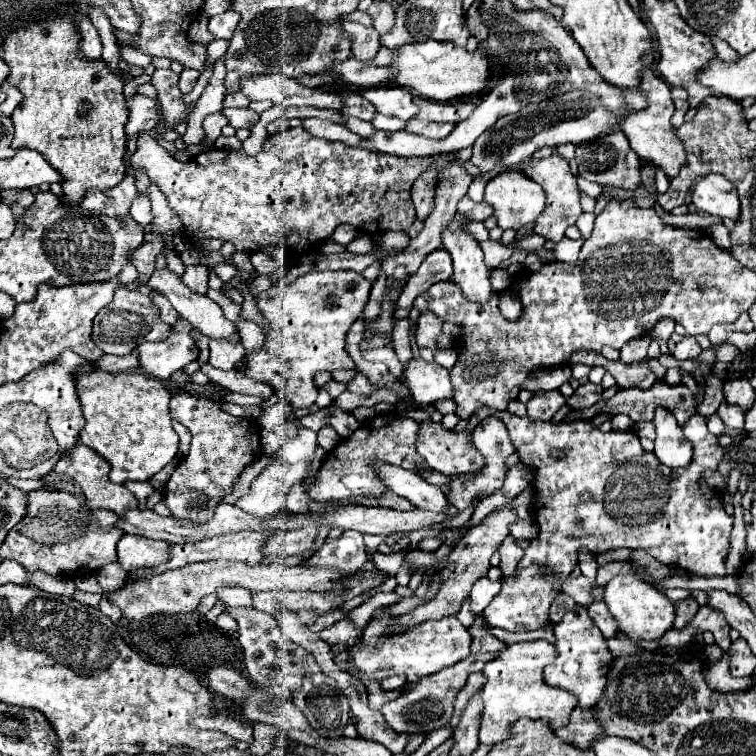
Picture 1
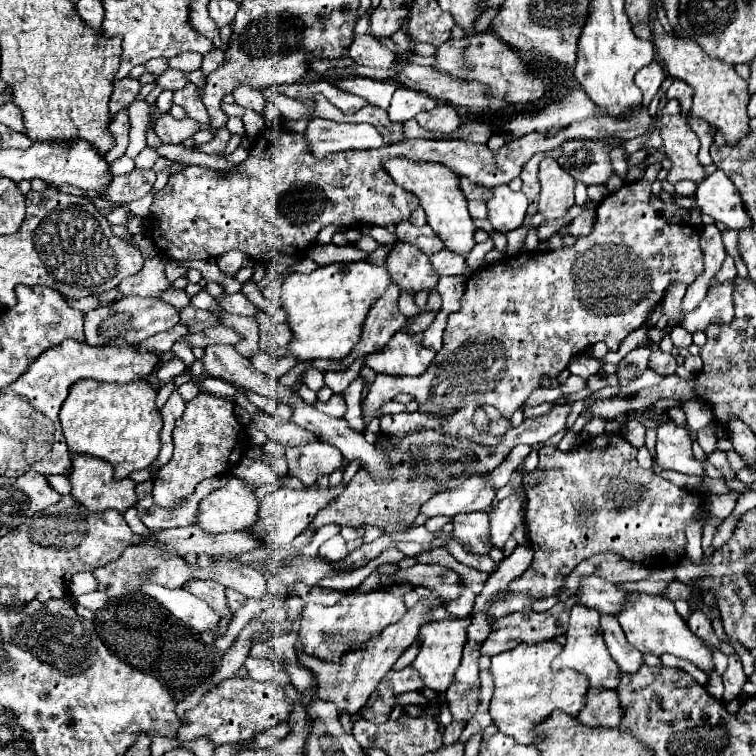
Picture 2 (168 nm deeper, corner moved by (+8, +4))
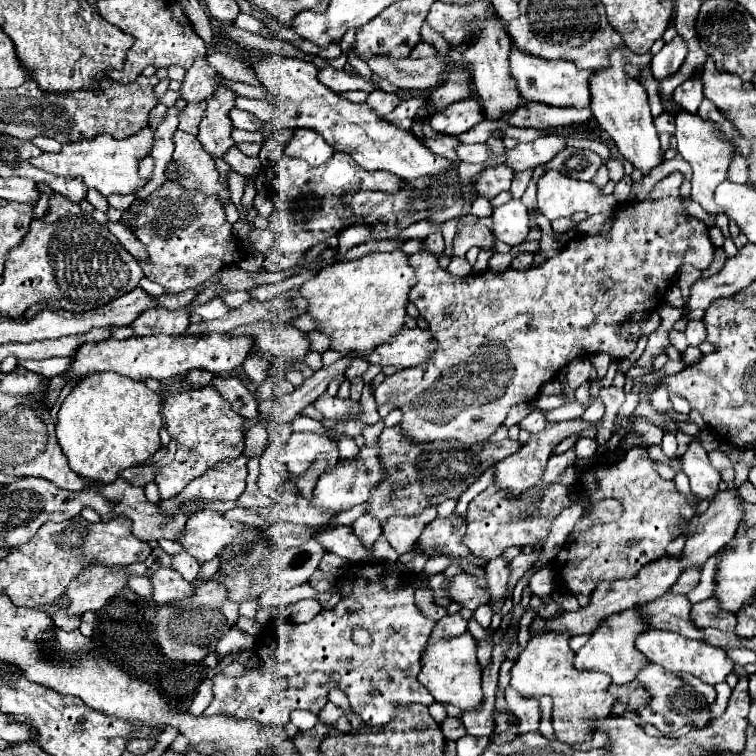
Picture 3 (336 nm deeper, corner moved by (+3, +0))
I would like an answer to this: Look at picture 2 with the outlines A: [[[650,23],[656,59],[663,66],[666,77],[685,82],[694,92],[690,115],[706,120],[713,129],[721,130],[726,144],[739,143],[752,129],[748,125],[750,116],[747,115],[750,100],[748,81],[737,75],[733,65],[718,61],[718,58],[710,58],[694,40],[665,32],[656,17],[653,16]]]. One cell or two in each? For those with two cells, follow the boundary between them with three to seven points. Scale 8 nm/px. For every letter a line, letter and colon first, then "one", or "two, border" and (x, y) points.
A: one

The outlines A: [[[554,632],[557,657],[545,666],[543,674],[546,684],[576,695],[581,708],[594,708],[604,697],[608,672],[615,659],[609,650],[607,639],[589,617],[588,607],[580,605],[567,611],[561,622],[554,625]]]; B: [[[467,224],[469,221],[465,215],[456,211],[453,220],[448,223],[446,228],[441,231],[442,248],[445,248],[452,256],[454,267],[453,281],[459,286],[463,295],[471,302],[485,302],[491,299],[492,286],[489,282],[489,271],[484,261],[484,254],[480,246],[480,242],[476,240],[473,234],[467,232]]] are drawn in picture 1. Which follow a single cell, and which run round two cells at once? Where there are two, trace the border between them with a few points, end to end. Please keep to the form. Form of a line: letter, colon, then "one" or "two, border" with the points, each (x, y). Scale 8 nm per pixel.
A: one
B: one

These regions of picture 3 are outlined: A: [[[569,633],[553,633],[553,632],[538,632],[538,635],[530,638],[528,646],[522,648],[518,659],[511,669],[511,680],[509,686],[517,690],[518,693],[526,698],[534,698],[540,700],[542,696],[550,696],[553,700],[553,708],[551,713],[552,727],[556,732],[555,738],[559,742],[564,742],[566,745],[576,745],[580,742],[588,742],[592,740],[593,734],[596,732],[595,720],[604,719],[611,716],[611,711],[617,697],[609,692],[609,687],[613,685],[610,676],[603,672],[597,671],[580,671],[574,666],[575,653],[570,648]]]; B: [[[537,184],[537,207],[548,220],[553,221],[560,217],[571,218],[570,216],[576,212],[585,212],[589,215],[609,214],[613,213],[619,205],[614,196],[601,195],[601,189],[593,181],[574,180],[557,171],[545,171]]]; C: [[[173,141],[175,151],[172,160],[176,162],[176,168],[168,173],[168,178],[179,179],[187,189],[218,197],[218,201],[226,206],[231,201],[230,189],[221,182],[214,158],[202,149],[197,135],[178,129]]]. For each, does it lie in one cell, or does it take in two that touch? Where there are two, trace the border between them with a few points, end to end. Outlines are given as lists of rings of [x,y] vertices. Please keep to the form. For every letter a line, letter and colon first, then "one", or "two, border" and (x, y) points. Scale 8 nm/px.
A: one
B: one
C: one

